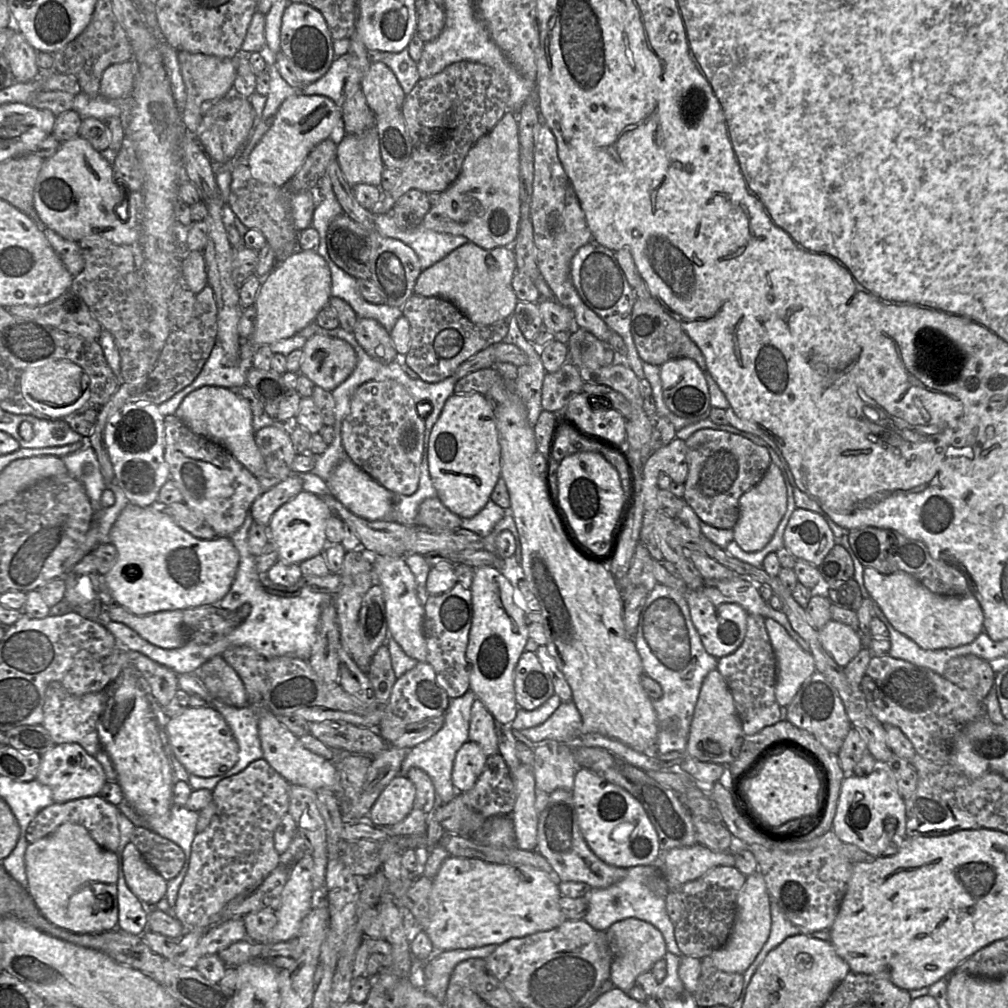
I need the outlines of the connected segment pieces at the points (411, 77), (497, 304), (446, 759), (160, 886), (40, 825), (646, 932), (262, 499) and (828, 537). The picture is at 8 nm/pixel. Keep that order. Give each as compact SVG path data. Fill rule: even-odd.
M408 49L391 53L385 51L368 51L370 62L382 62L395 74L404 93L408 95L420 80L417 63L411 58Z
M469 241L423 270L416 281L414 293L444 298L452 302L473 323L488 326L498 321L507 321L513 315L519 302L512 288L516 271L515 253L511 246L486 250ZM488 257L493 258L492 268L486 263Z
M470 689L463 696L450 699L449 707L444 713L444 724L441 729L427 741L409 750L402 762L398 776L407 777L411 768L419 768L424 771L432 780L440 805L449 803L459 794L452 783L452 769L458 750L469 741L471 709L476 699L475 694Z
M128 843L123 849L122 870L128 888L147 907L155 907L159 900L165 898L167 881L145 861L139 850L132 843Z
M99 795L70 800L64 803L52 803L43 808L30 822L26 831L27 842L33 843L51 834L57 827L64 823L76 823L82 825L89 833L90 837L106 850L116 852L120 832L118 827L118 815L120 811L117 806L108 803Z
M631 917L615 922L605 933L612 955L609 980L614 987L625 993L635 986L635 980L640 974L651 971L654 964L663 959L667 952L662 933L654 925L637 918Z
M292 474L275 487L264 491L253 502L249 513L255 523L267 527L274 513L302 491L301 475Z
M797 507L785 527L783 544L796 559L818 567L835 545L835 537L821 515Z

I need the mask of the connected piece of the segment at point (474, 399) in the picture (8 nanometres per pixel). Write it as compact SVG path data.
M454 393L446 401L428 440L428 468L438 498L460 518L472 518L491 499L501 467L501 446L492 406L481 393Z

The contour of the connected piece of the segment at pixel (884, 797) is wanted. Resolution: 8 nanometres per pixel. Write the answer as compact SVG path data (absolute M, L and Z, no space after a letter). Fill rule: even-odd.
M879 763L868 776L847 774L840 790L833 831L843 842L854 844L873 857L891 855L900 848L906 835L905 799L898 791L892 770L886 763ZM886 822L895 823L890 832L884 828Z

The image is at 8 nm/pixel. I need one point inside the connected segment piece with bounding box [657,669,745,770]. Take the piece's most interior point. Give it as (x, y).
(716, 735)

